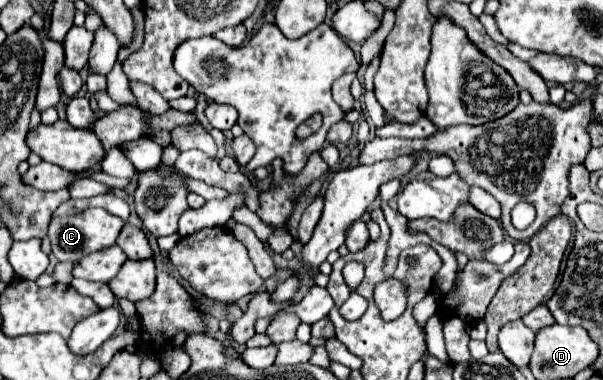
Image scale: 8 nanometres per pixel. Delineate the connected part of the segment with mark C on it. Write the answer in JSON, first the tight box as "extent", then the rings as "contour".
{"extent":[47,208,125,262],"contour":[[[87,208],[83,212],[73,214],[73,216],[53,216],[49,222],[47,236],[51,240],[51,248],[53,248],[53,254],[57,256],[57,260],[77,262],[79,258],[83,258],[89,252],[113,246],[123,224],[125,222],[121,218],[111,216],[103,208]]]}

